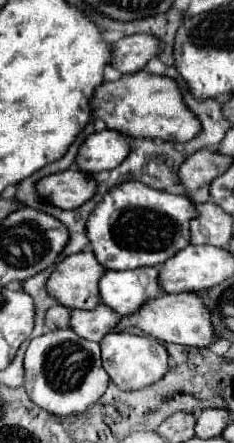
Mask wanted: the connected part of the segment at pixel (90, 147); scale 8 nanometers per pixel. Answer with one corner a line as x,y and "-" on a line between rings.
101,130
91,134
79,148
77,168
87,174
99,174
117,168
129,156
133,138
117,130

